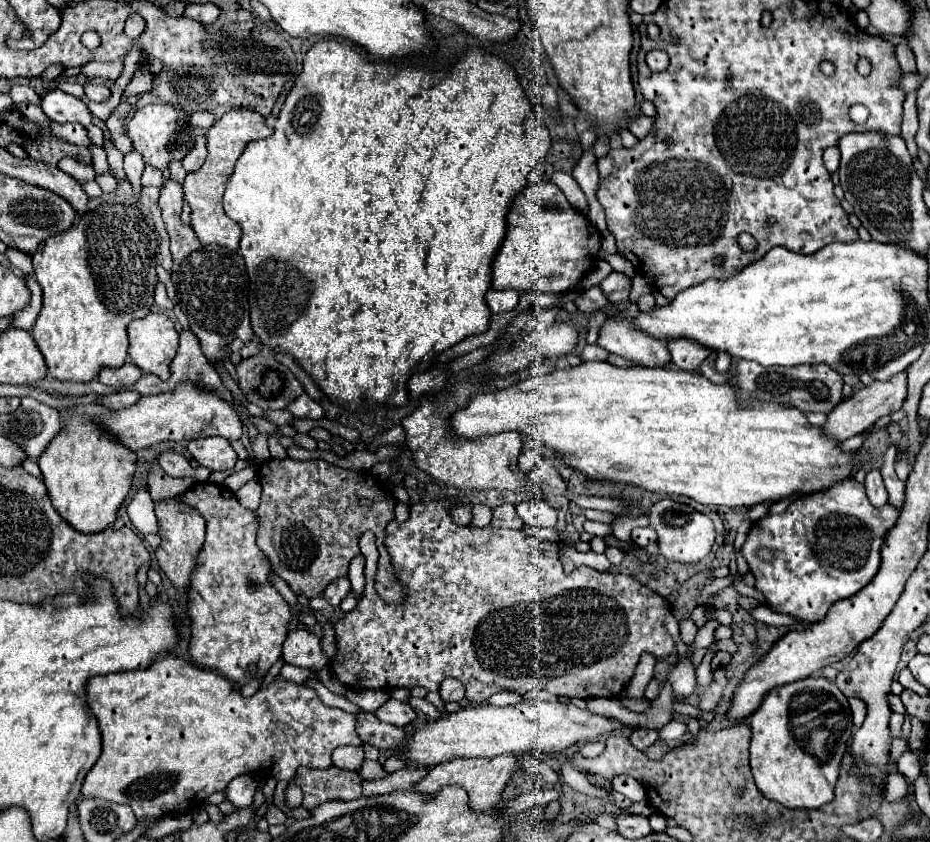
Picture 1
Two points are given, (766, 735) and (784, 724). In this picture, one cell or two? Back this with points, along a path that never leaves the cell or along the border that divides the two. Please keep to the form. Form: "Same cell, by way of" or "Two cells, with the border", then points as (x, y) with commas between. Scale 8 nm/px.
Same cell, by way of (774, 727)

